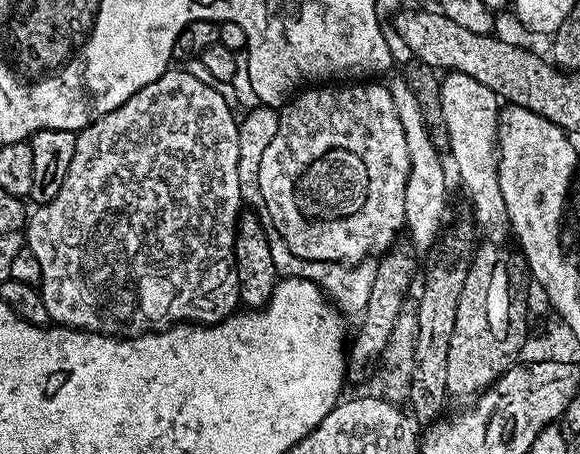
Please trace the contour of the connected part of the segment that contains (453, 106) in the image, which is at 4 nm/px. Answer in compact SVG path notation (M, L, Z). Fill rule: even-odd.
M448 72L439 82L441 91L441 115L445 115L445 127L449 131L450 160L455 160L463 193L475 212L473 221L488 242L503 243L509 237L505 199L501 199L499 182L499 151L495 136L499 130L501 98L485 83L477 83L464 73Z

